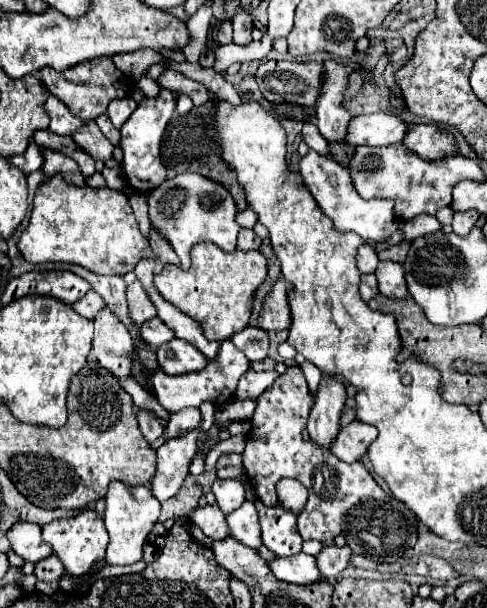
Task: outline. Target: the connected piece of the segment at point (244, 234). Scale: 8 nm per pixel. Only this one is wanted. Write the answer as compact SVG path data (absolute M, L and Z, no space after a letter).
M242 229L240 233L238 233L238 249L240 251L258 251L260 249L260 243L262 243L262 239L258 237L258 235L254 235L254 231L252 229Z

